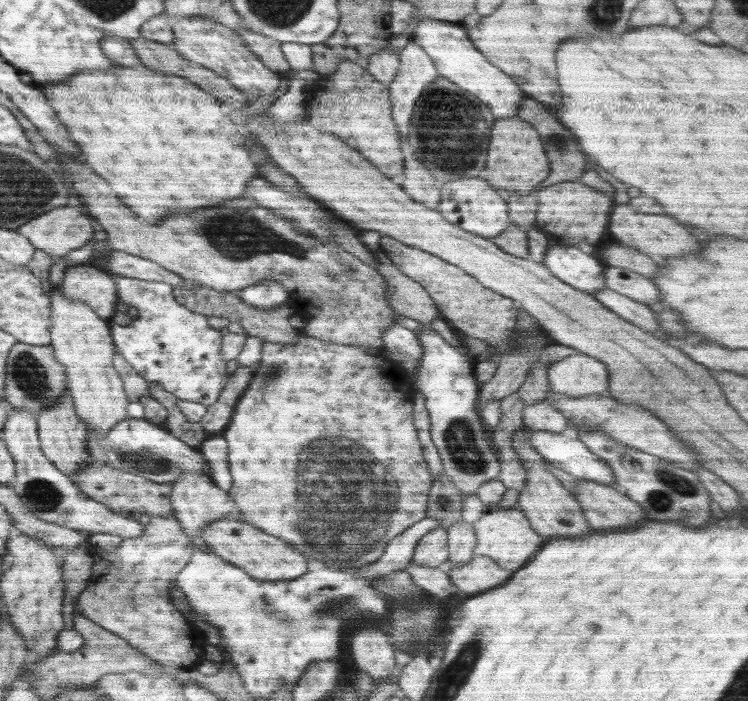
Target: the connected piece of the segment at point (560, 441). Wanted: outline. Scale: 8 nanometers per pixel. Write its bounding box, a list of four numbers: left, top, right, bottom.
[531,427,615,486]

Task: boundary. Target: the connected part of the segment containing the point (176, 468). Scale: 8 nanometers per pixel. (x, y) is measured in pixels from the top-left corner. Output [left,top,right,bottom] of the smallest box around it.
[86,417,211,483]

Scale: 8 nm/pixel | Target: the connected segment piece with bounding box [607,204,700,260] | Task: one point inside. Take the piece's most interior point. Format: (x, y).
(654, 234)

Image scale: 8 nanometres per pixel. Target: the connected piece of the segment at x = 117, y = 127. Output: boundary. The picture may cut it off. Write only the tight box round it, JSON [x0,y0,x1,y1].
[42,65,258,220]

